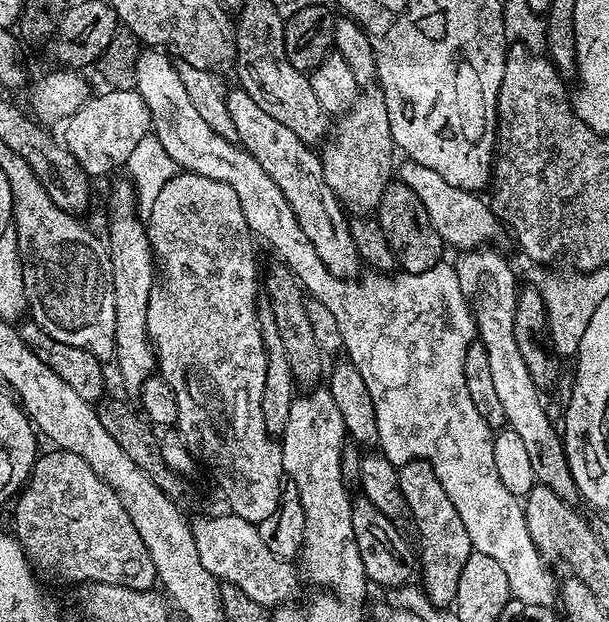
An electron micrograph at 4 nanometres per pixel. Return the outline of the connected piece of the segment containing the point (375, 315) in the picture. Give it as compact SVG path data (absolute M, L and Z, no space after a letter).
M145 49L136 61L135 90L146 101L150 111L152 136L163 143L163 149L182 170L198 173L219 183L227 183L227 187L231 187L231 191L239 195L239 207L250 230L258 238L266 237L277 248L277 253L281 256L278 258L292 269L302 286L316 301L323 303L327 311L331 311L331 315L335 315L335 320L339 322L344 352L348 360L359 367L359 375L363 375L363 383L367 383L367 391L371 391L371 403L375 403L377 420L376 444L385 458L398 467L408 461L428 461L439 483L443 483L451 503L455 503L459 519L463 519L463 527L467 527L474 550L483 555L491 555L491 559L495 559L495 563L499 563L499 567L507 571L512 600L524 605L556 606L559 601L558 578L553 578L552 571L545 569L546 562L531 539L531 531L527 531L522 502L519 497L517 501L516 495L505 486L505 481L497 470L497 453L493 450L494 430L489 428L483 415L475 411L475 403L471 403L471 391L467 391L465 360L470 345L474 344L477 325L473 322L473 313L463 295L463 287L459 287L456 268L452 264L442 263L422 273L401 271L390 275L365 271L365 274L362 272L356 279L346 279L332 273L319 259L307 235L303 235L295 219L295 211L291 211L283 191L279 191L279 187L246 149L223 139L223 135L207 127L206 121L199 116L199 111L195 111L195 103L191 103L187 87L183 87L183 79L179 79L176 64L171 63L163 53L166 52Z

